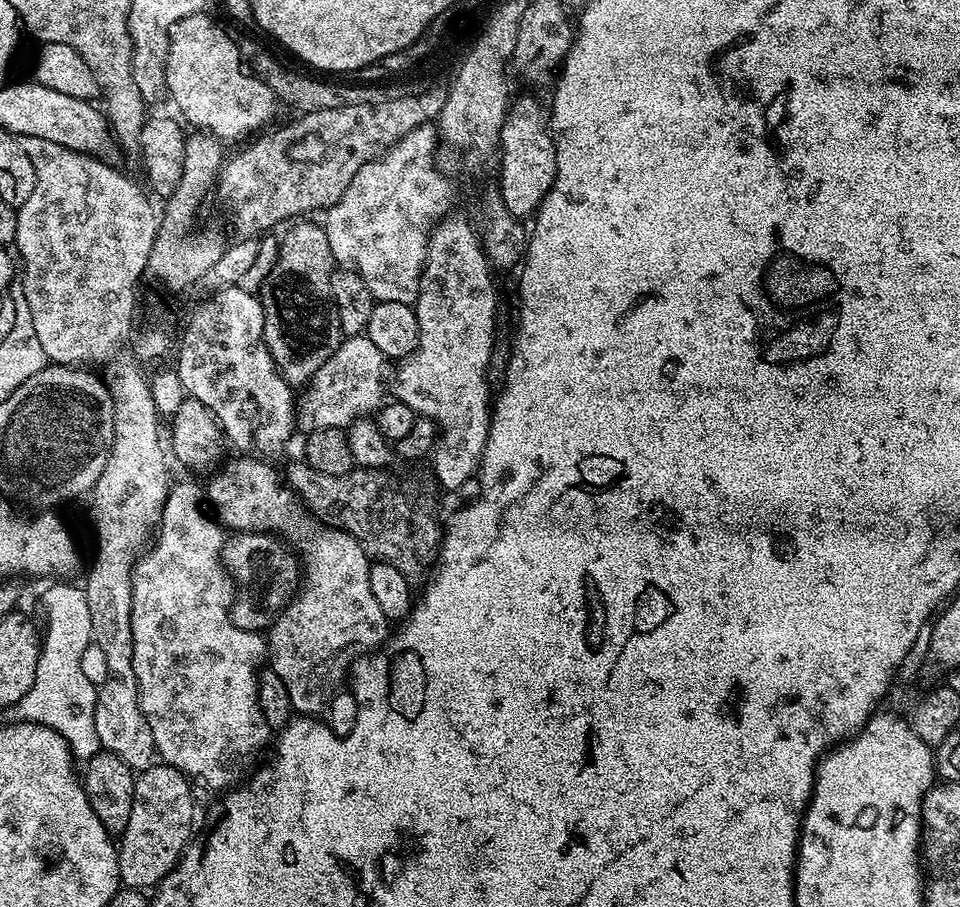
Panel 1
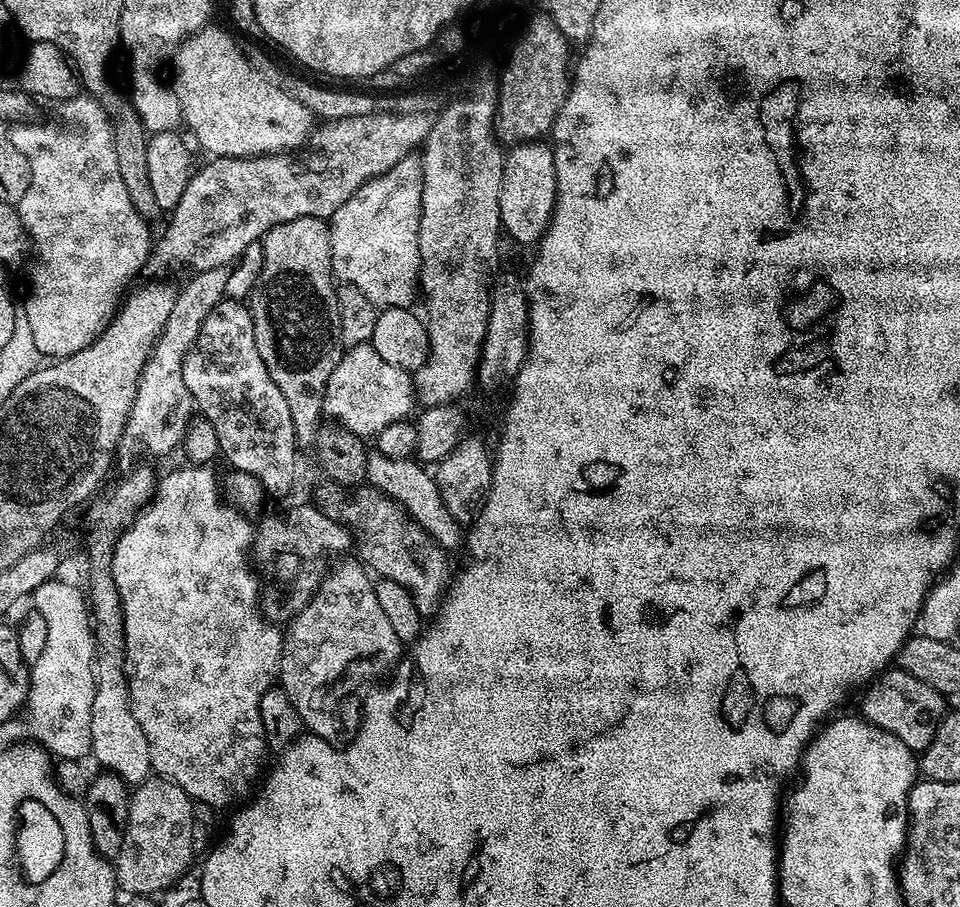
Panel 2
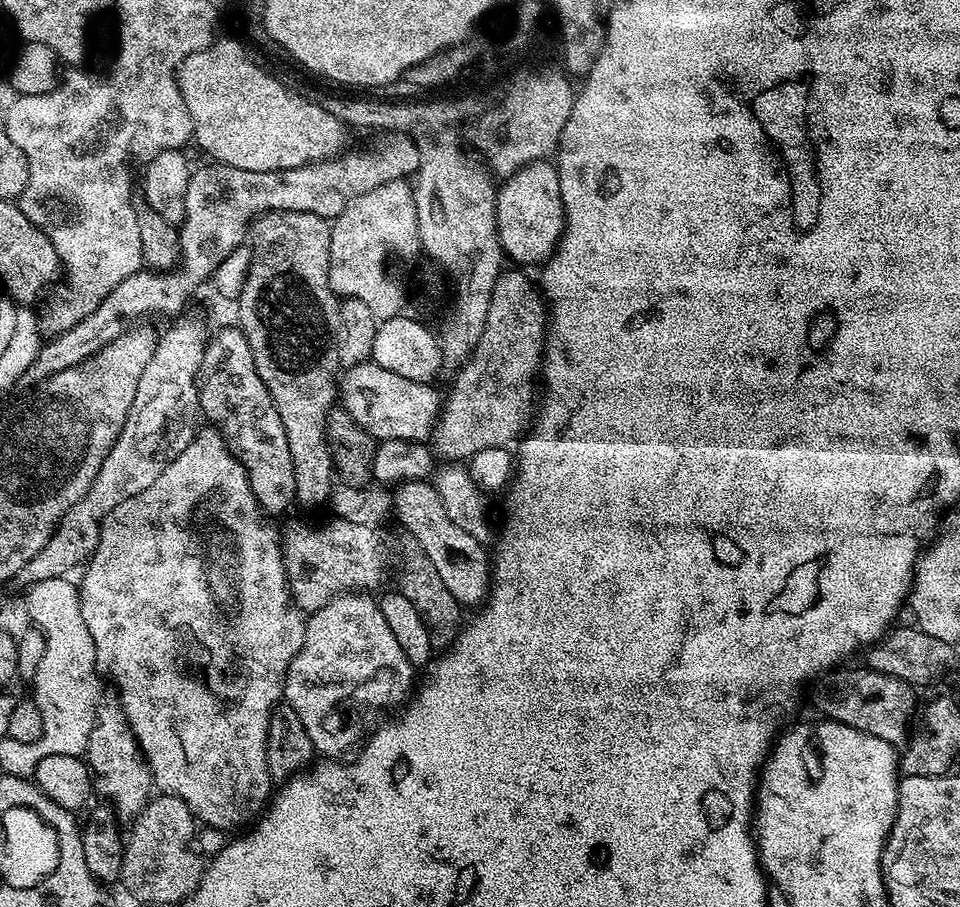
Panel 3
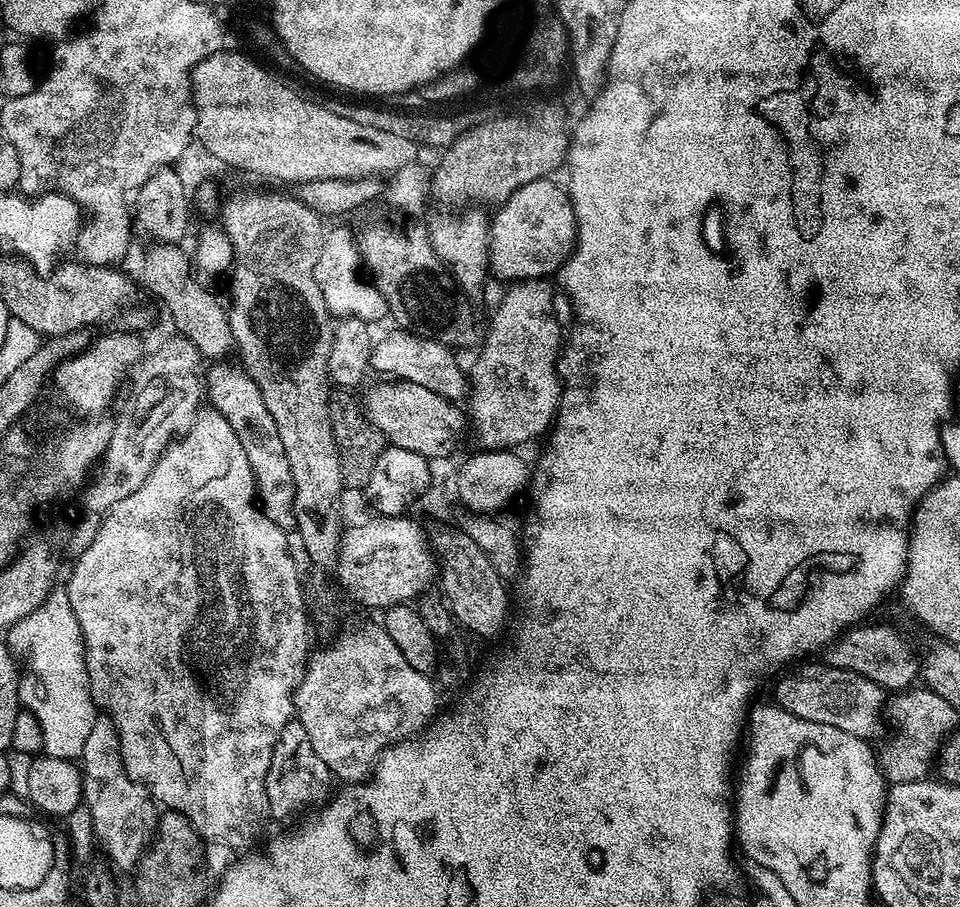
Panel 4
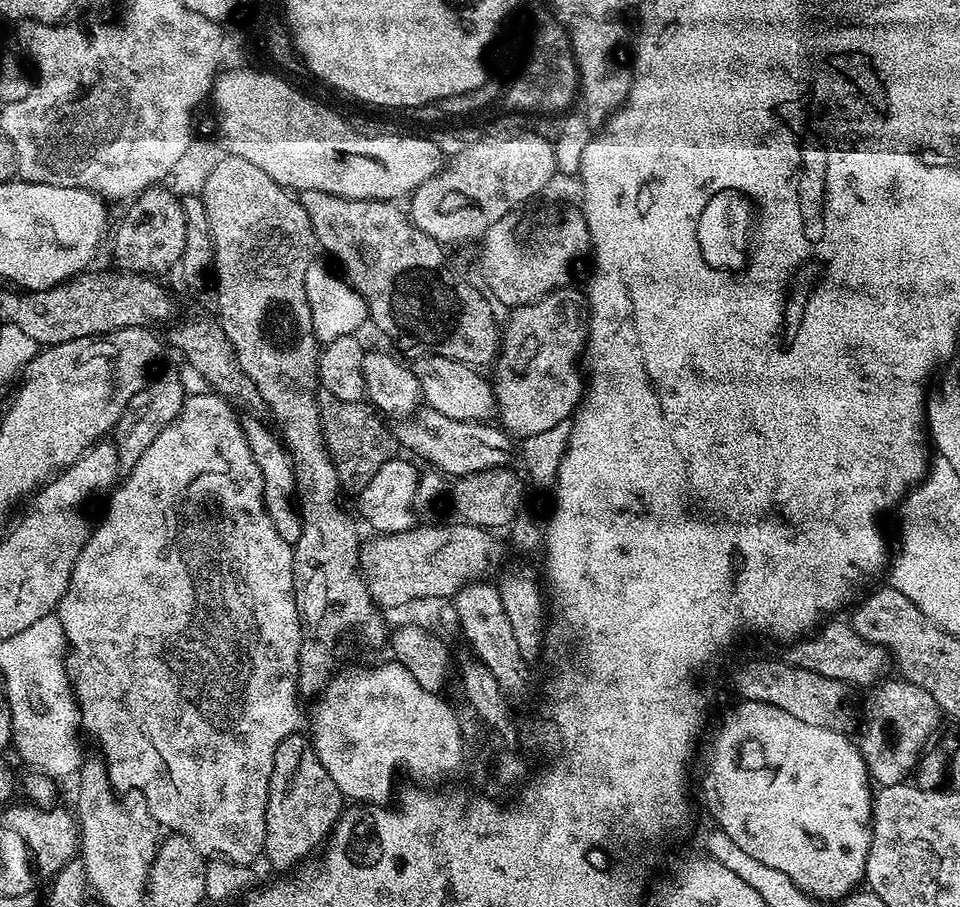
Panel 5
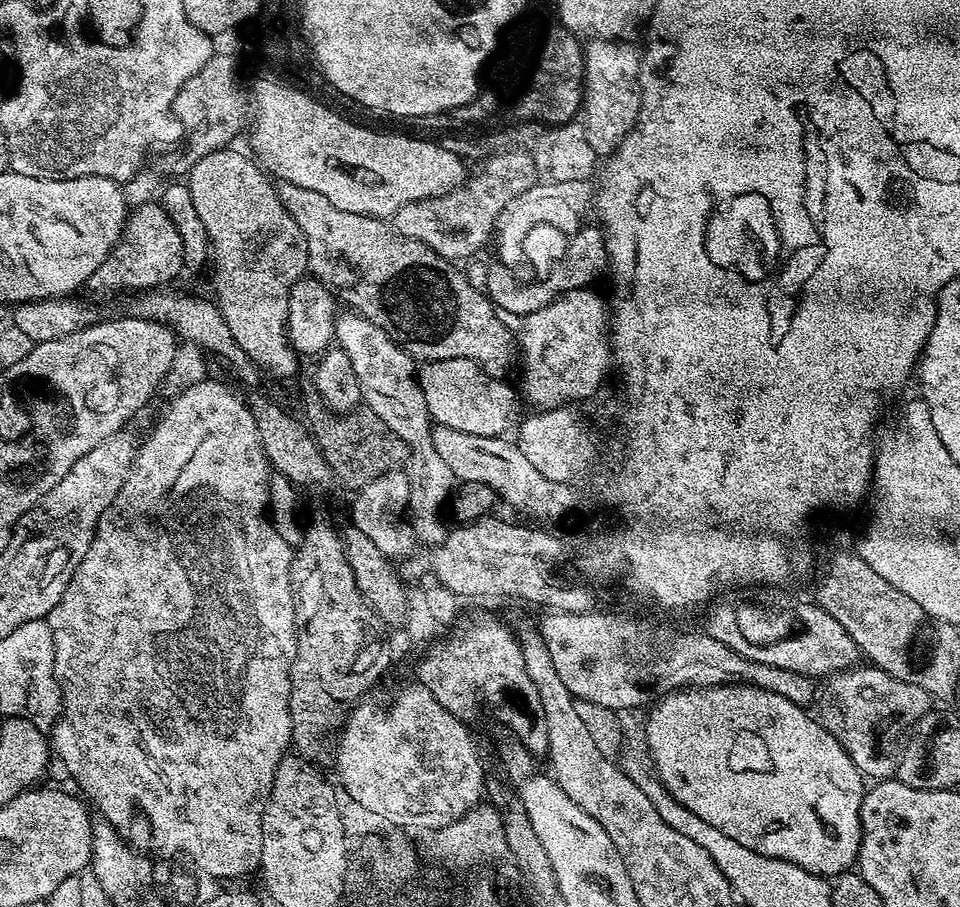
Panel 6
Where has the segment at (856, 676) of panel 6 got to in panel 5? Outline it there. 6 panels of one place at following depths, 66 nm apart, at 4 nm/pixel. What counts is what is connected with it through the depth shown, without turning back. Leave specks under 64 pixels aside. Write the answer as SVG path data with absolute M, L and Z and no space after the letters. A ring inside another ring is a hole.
M903 678L892 679L877 683L869 691L873 692L864 700L862 723L859 725L858 747L868 767L869 777L880 788L905 783L915 773L920 757L937 735L942 721L938 702L934 702L934 698L930 698L922 686L914 686Z

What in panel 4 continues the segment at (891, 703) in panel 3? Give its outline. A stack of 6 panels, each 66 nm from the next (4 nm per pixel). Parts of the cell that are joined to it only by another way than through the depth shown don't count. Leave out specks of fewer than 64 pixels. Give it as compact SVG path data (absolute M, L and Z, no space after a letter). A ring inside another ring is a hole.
M812 662L789 667L775 677L777 680L774 700L779 707L806 722L838 726L838 730L846 730L846 734L854 734L854 738L862 738L869 742L875 741L875 736L885 735L886 690L878 686L878 682L823 662L808 663Z

